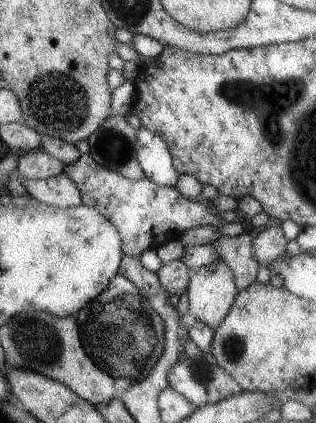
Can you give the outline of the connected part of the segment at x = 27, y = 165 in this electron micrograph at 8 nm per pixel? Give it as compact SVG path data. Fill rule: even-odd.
M40 147L36 150L19 153L17 157L17 170L22 178L46 179L62 173L63 168L64 165L60 160L52 158Z

